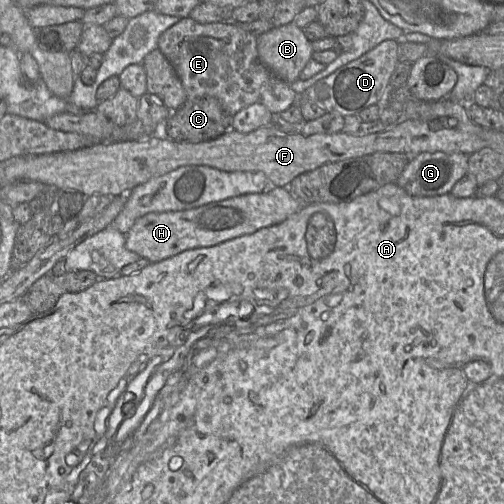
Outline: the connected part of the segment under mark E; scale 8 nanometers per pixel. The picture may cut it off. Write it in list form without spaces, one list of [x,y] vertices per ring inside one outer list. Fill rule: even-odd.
[[[190,17],[181,18],[158,38],[158,49],[174,67],[186,93],[186,99],[216,98],[222,109],[233,116],[241,109],[255,103],[263,104],[276,116],[291,105],[298,104],[298,94],[270,71],[258,58],[257,37],[246,32],[234,21],[200,24]]]

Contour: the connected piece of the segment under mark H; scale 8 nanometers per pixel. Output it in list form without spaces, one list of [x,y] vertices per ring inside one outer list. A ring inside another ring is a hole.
[[[269,187],[261,193],[236,196],[189,210],[151,212],[136,220],[125,235],[125,247],[155,263],[186,250],[215,246],[279,224],[297,213],[302,206],[289,188]]]

